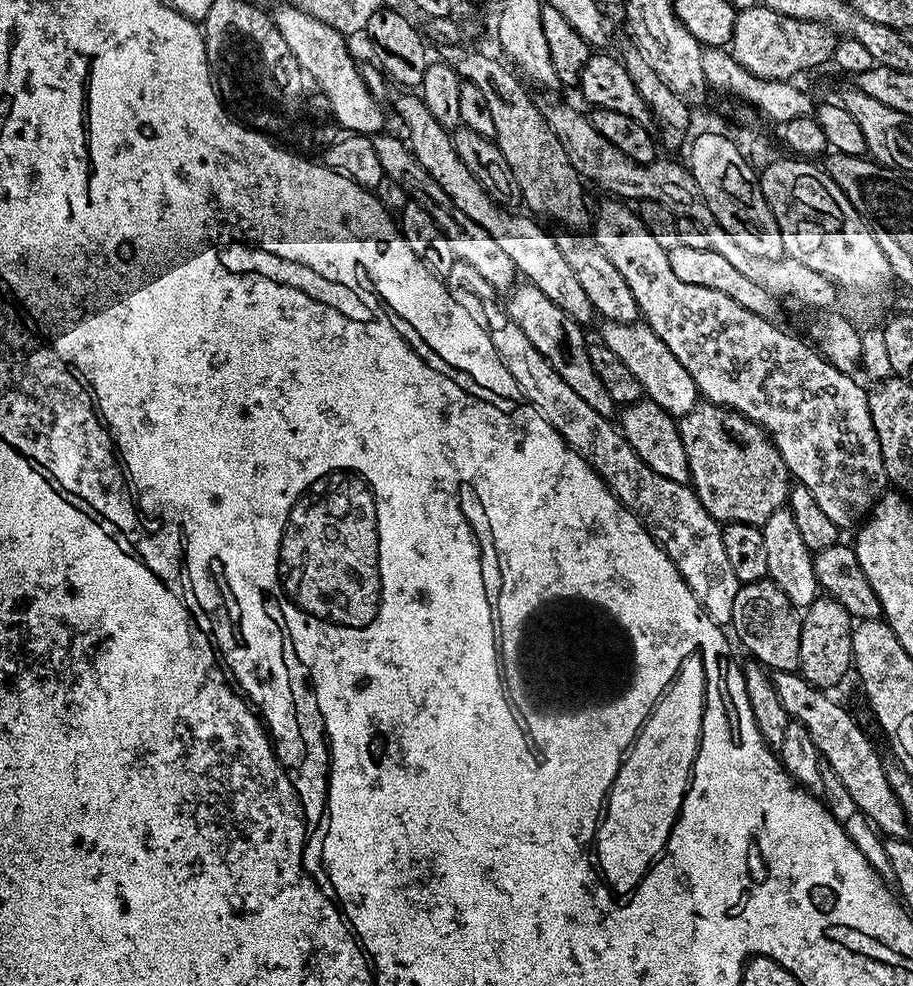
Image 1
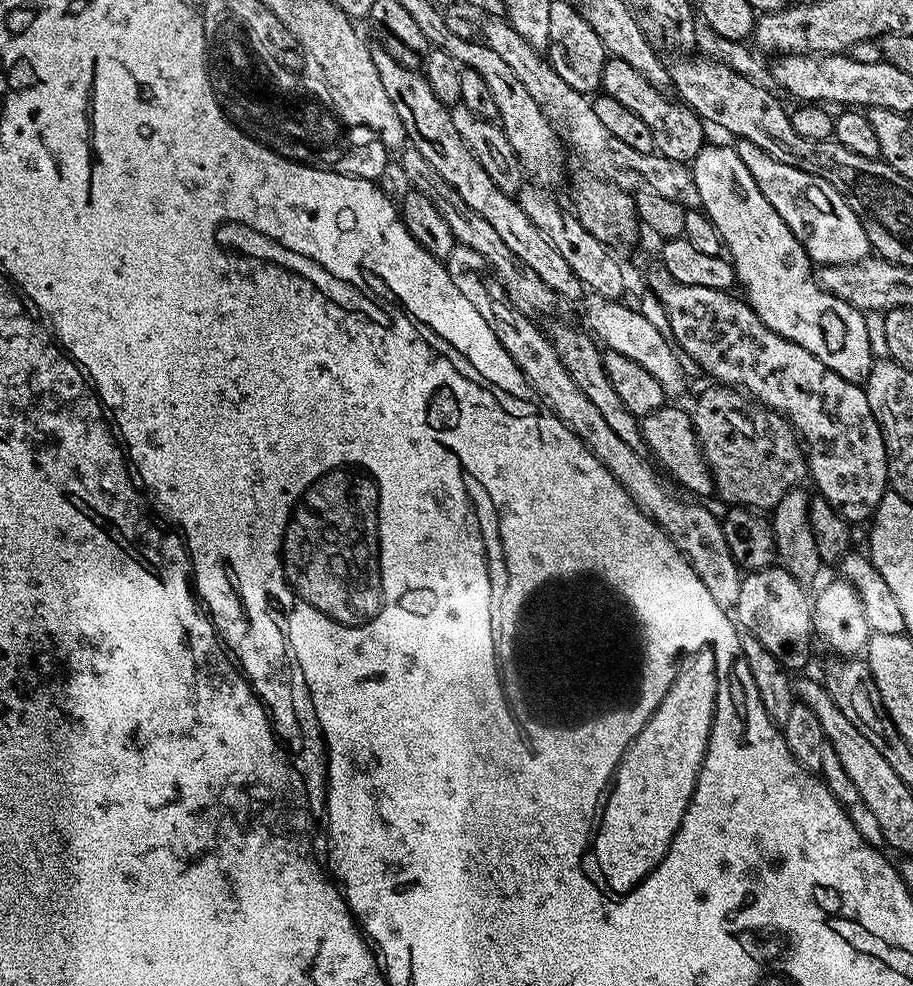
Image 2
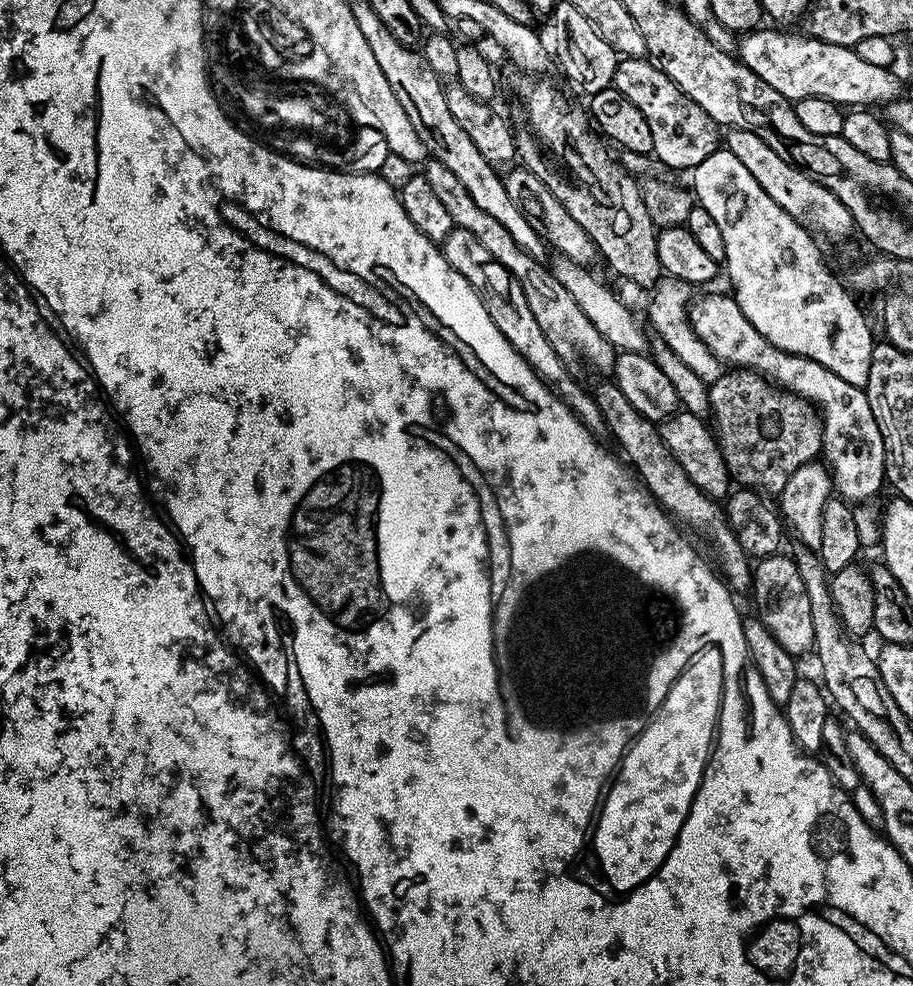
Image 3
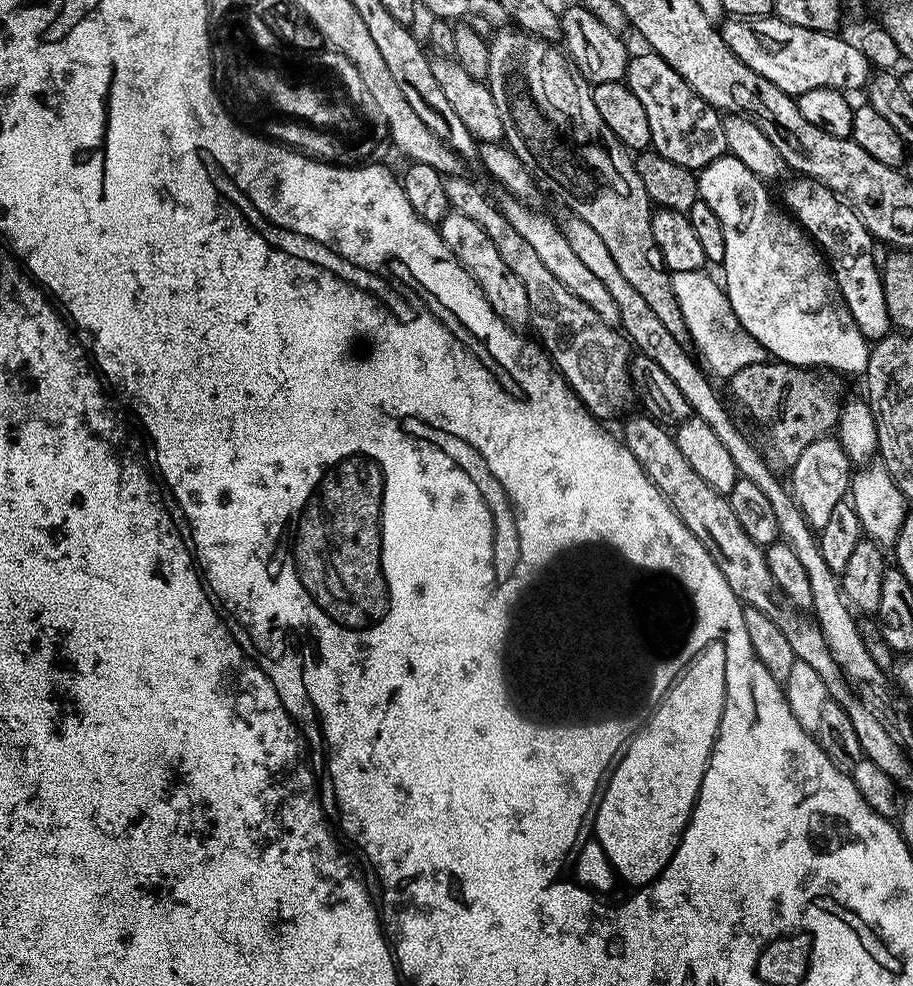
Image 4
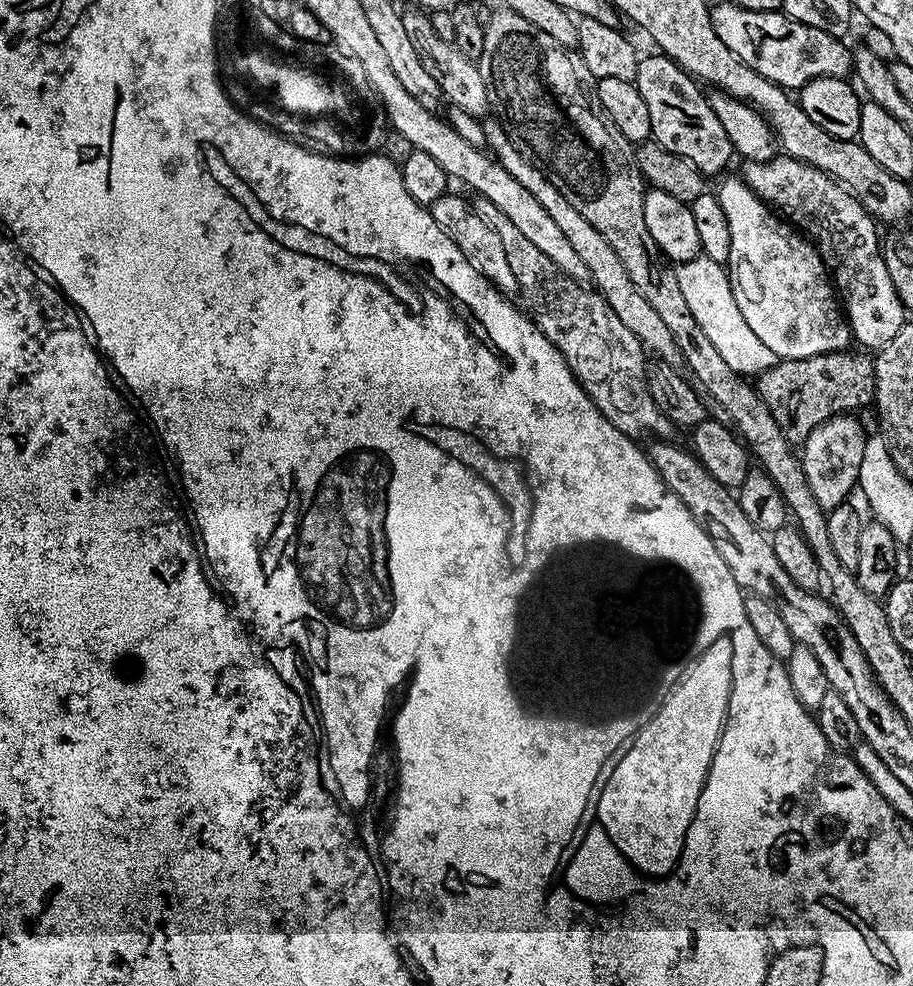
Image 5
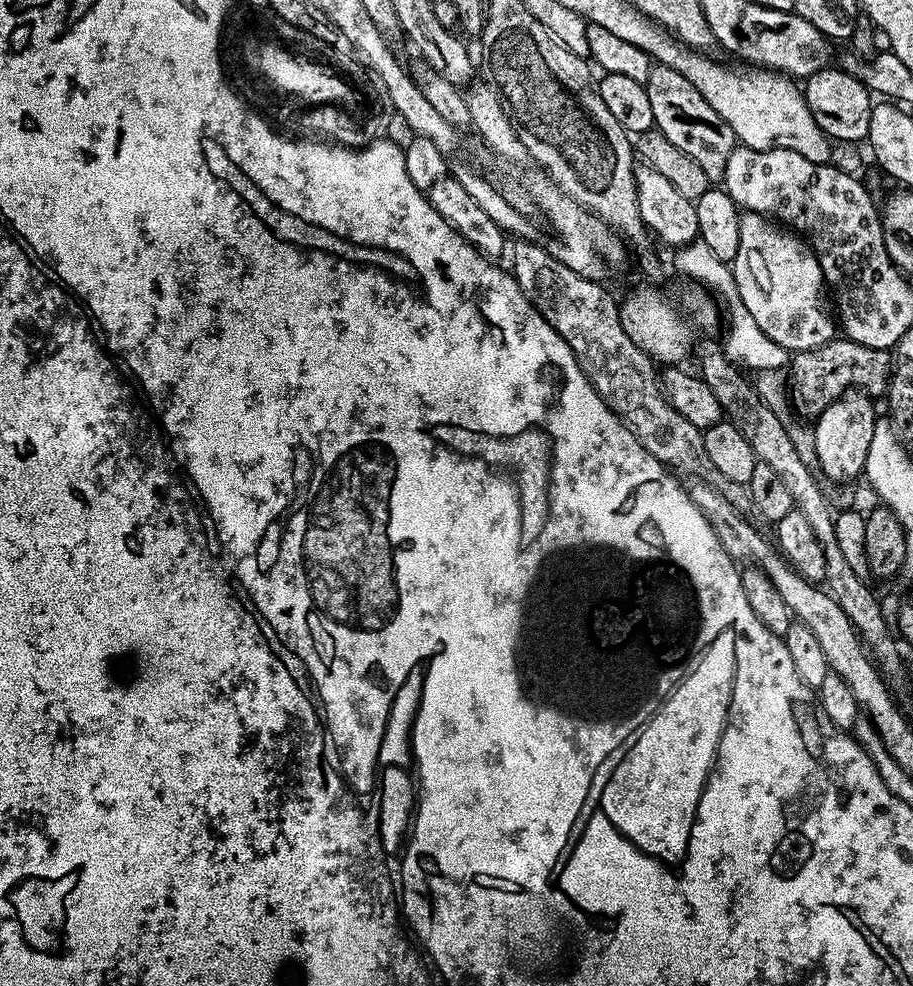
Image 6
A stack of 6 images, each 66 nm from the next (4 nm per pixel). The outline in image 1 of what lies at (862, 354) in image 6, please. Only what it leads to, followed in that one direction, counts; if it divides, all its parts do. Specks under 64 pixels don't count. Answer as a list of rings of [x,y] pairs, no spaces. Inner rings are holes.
[[[701,399],[684,416],[679,417],[680,437],[688,459],[690,487],[702,502],[704,509],[715,520],[724,524],[742,522],[763,526],[774,514],[774,510],[785,507],[790,491],[790,473],[786,462],[782,462],[782,454],[772,445],[772,439],[760,425],[745,416],[739,416],[731,408],[723,408]]]

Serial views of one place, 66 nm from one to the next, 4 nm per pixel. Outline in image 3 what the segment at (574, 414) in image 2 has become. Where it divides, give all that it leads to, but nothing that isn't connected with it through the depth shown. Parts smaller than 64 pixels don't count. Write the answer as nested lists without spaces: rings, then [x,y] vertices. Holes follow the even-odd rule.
[[[453,227],[452,233],[444,239],[442,251],[446,262],[450,262],[450,266],[454,266],[454,270],[458,270],[458,274],[462,274],[462,278],[466,278],[470,286],[474,286],[474,290],[486,306],[486,314],[494,318],[494,326],[502,330],[506,342],[510,342],[510,346],[514,346],[514,350],[518,350],[518,354],[526,358],[528,365],[542,379],[548,381],[560,399],[565,400],[568,407],[576,413],[577,418],[593,434],[603,433],[604,419],[596,405],[595,395],[591,391],[583,392],[572,381],[572,376],[568,373],[569,365],[561,360],[554,346],[550,346],[546,334],[542,334],[542,326],[538,326],[534,314],[530,314],[530,302],[526,302],[526,294],[518,278],[514,278],[514,274],[510,274],[510,270],[506,270],[506,266],[502,266],[502,262],[498,262],[494,254],[490,254],[490,250],[486,250],[486,246],[482,246],[482,242],[478,242],[478,238],[474,238],[474,234],[465,228]]]

